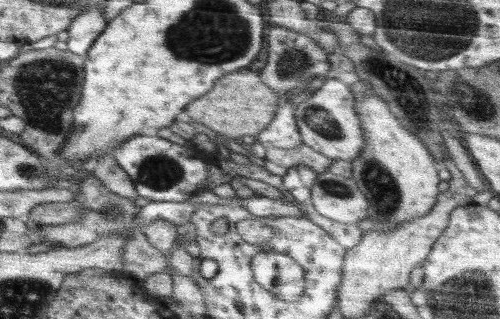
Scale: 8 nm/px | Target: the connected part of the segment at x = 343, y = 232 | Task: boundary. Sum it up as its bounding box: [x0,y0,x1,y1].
[293,198,363,251]

